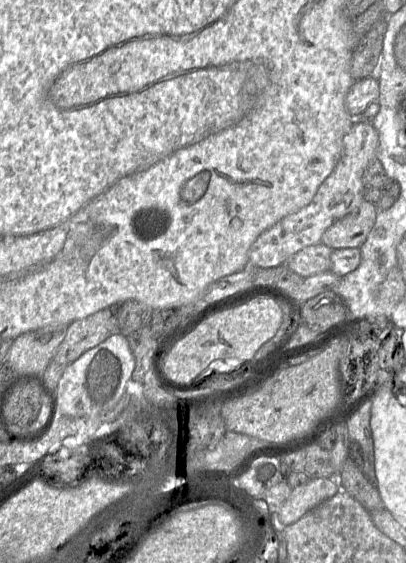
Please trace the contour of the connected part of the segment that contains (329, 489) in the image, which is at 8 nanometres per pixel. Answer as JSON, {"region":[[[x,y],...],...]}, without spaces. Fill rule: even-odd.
{"region":[[[314,478],[293,488],[279,512],[281,522],[285,526],[297,522],[308,512],[335,496],[340,489],[333,478]]]}

